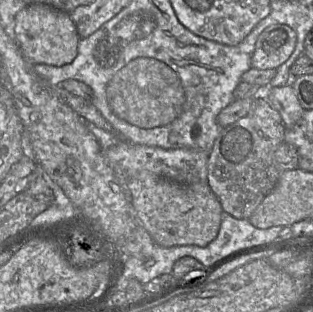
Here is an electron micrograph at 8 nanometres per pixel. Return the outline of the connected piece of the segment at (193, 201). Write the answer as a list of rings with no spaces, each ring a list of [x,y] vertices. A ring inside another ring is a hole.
[[[140,172],[127,182],[127,192],[137,220],[159,246],[203,247],[218,235],[223,209],[207,182],[185,185]]]

